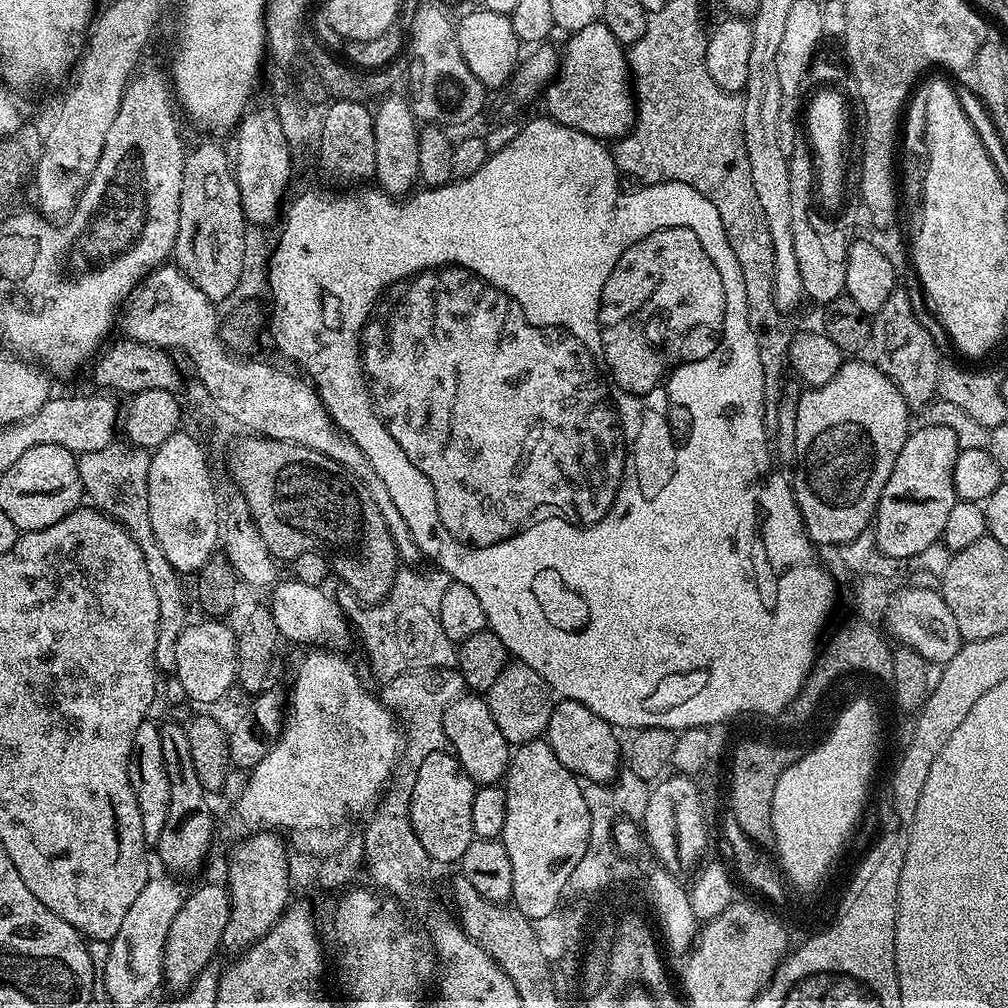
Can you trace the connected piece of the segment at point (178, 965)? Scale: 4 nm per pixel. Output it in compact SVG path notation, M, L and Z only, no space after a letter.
M223 883L220 884L204 884L201 888L196 888L187 893L184 898L184 905L182 906L182 910L178 910L178 914L174 914L174 922L170 922L170 932L166 934L166 946L164 947L164 984L167 987L172 987L176 989L172 990L187 990L193 982L196 981L196 975L203 970L203 968L209 967L213 963L212 959L216 956L216 948L221 947L220 939L222 938L222 934L226 930L226 926L228 925L228 919L230 918L230 898L228 897L227 887Z

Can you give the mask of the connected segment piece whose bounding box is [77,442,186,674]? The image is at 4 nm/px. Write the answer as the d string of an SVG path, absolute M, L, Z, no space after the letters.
M113 442L103 447L102 450L81 453L77 457L79 480L83 484L85 497L90 498L89 503L93 507L100 509L100 511L107 513L112 519L119 521L127 529L134 542L137 543L142 558L146 558L146 570L150 570L150 582L154 582L154 594L158 594L158 638L154 646L154 658L156 659L157 669L161 673L172 674L176 670L174 646L178 646L178 634L184 629L186 623L186 617L184 617L184 594L180 590L180 580L182 578L170 566L170 562L166 562L166 554L162 554L162 548L158 546L153 526L150 523L148 476L151 453L147 449L130 444L125 445Z

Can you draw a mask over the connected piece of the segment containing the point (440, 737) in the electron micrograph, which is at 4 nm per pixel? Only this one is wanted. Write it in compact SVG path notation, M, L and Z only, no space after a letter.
M456 666L403 673L385 683L382 688L384 704L406 725L406 747L402 753L402 771L391 781L390 787L381 796L380 803L367 817L368 825L362 828L365 838L365 869L367 879L372 879L371 883L379 891L399 900L401 905L409 909L419 906L420 899L428 888L424 875L430 867L426 850L422 850L422 842L418 842L418 834L414 834L414 826L410 822L414 778L424 759L447 745L442 714L446 706L450 706L450 702L461 695L465 688L464 676Z

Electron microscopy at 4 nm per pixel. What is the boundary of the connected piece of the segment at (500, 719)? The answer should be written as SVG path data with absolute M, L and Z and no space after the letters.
M509 662L502 674L498 674L494 686L490 686L486 699L490 714L494 714L494 723L498 725L498 730L502 730L502 738L506 738L509 745L519 746L531 740L541 739L547 733L554 696L548 683L538 674L534 674L530 666Z

